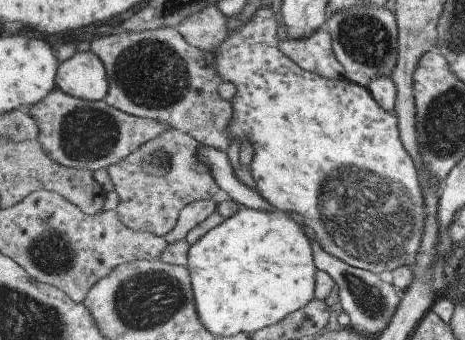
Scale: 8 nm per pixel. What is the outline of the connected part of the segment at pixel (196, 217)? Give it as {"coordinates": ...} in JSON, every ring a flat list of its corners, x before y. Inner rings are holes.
{"coordinates":[[220,197,195,201,181,210,177,226,167,236,163,236,169,244,188,238,189,232,203,224,215,211,218,210]]}

